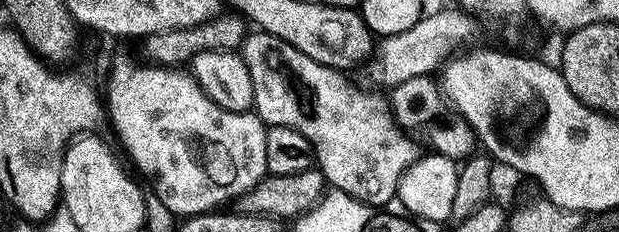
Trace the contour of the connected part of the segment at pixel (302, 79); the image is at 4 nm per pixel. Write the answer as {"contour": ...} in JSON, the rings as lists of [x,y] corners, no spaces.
{"contour":[[[259,30],[253,34],[245,36],[240,54],[252,73],[253,110],[258,118],[267,127],[294,127],[296,133],[305,137],[312,145],[317,166],[331,188],[348,193],[371,209],[385,208],[385,203],[393,204],[400,177],[420,158],[420,150],[394,119],[389,98],[377,90],[365,91],[349,83],[343,72],[320,65],[320,61],[312,61],[312,57],[304,57],[304,53],[288,45],[288,41],[280,41],[280,37]]]}

